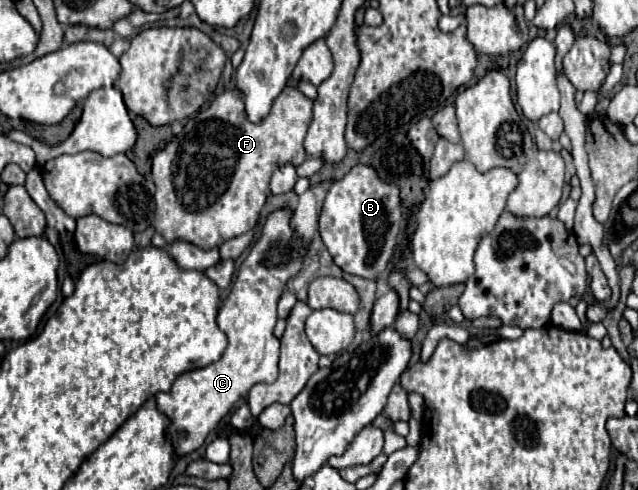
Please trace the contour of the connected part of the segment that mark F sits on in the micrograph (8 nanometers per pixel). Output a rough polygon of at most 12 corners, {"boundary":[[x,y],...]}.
{"boundary":[[295,85],[259,123],[223,91],[153,157],[155,231],[213,249],[307,159]]}

